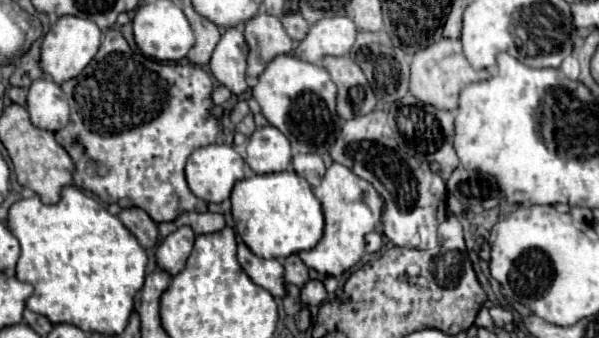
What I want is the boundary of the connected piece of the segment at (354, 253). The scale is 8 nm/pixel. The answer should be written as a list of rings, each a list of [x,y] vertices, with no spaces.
[[[333,164],[331,168],[327,168],[327,174],[323,176],[321,184],[313,188],[313,194],[319,198],[325,216],[323,238],[315,248],[299,252],[299,258],[305,262],[307,268],[339,278],[343,272],[347,272],[361,260],[365,252],[363,238],[379,224],[383,200],[367,180],[355,176],[351,170],[347,170],[341,164]]]

